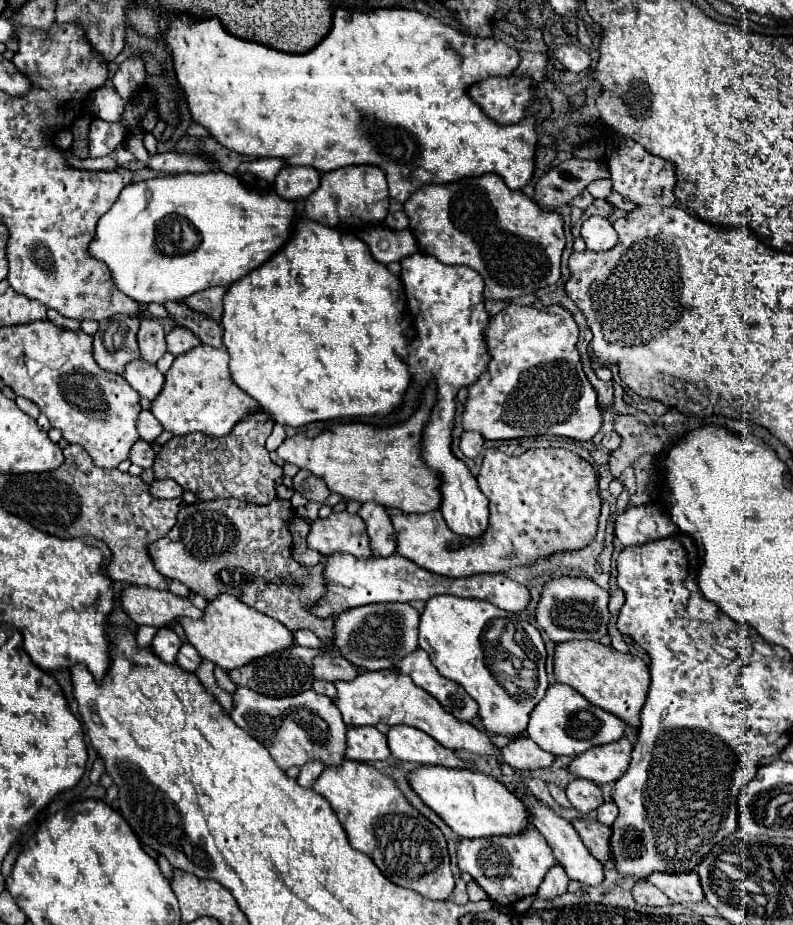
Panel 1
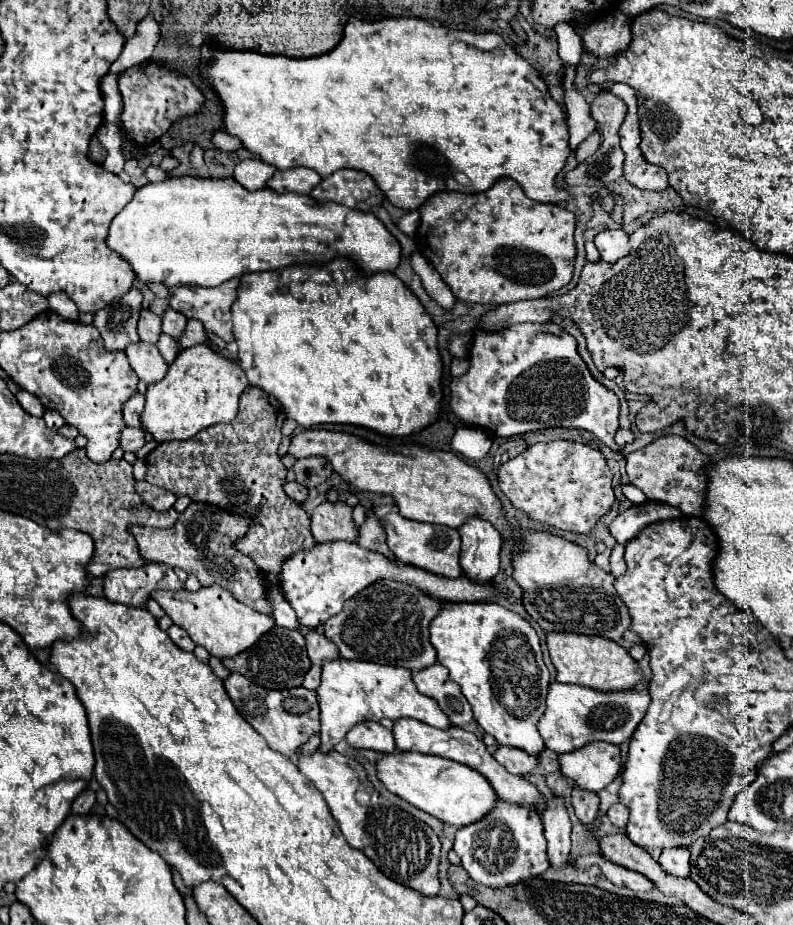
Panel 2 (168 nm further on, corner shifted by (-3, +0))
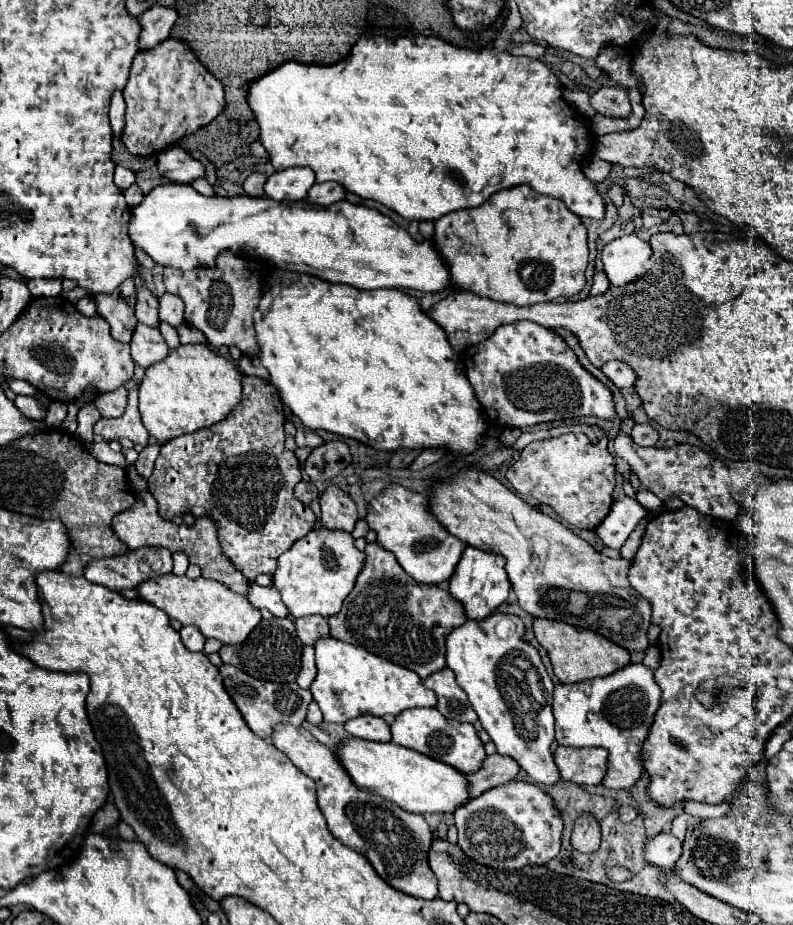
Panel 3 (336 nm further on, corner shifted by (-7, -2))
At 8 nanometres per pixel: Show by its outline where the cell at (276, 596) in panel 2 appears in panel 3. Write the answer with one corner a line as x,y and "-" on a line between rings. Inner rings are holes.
251,583
247,599
249,599
251,605
255,605
257,609
267,609
267,611
271,611
275,617
287,617
287,615
289,615
287,607
285,607
285,603
281,601
281,595
279,595
279,591
277,591
275,587
265,589
265,587
259,587
259,585

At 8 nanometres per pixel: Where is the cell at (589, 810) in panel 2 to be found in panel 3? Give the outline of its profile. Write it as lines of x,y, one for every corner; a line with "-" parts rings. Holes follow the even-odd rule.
583,813
577,819
573,835
571,835
571,845
577,851
583,851
583,853
593,853
593,851
599,849
599,845
601,845
601,827
599,827
599,821
593,815

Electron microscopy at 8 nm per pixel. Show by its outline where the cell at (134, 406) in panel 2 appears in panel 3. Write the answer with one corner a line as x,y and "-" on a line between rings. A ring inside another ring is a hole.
121,387
119,391
113,391
111,397
107,395
101,395
97,401
95,401
95,407
99,409
99,413
103,417
119,417
123,415
125,407
127,407
127,389

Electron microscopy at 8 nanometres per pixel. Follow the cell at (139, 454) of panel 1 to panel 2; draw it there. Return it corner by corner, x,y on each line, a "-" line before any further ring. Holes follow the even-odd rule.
123,427
123,433
119,433
119,445
123,451
137,451
145,445
145,431
135,427

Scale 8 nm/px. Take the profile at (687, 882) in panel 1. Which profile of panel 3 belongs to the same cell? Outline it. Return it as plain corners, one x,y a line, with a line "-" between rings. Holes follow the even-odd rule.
659,833
655,837
651,837
651,841
647,843
647,851
645,851
645,859
649,863
655,863
657,867
663,869
673,869
677,859
683,853
683,843
667,833

